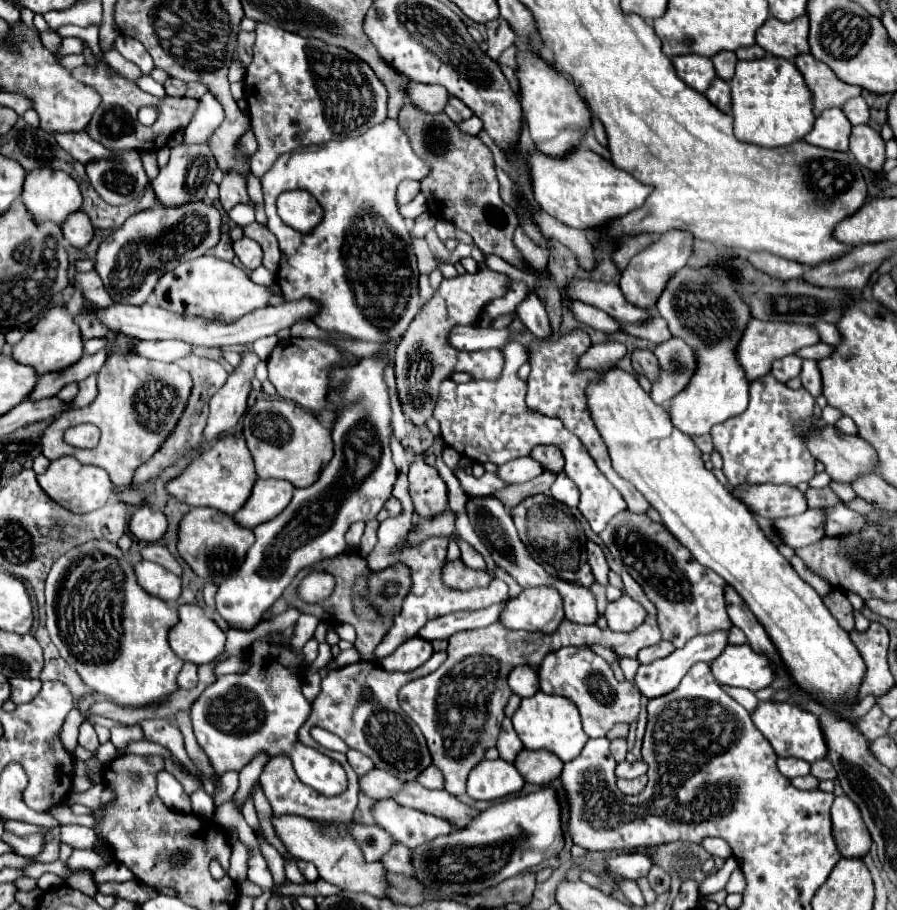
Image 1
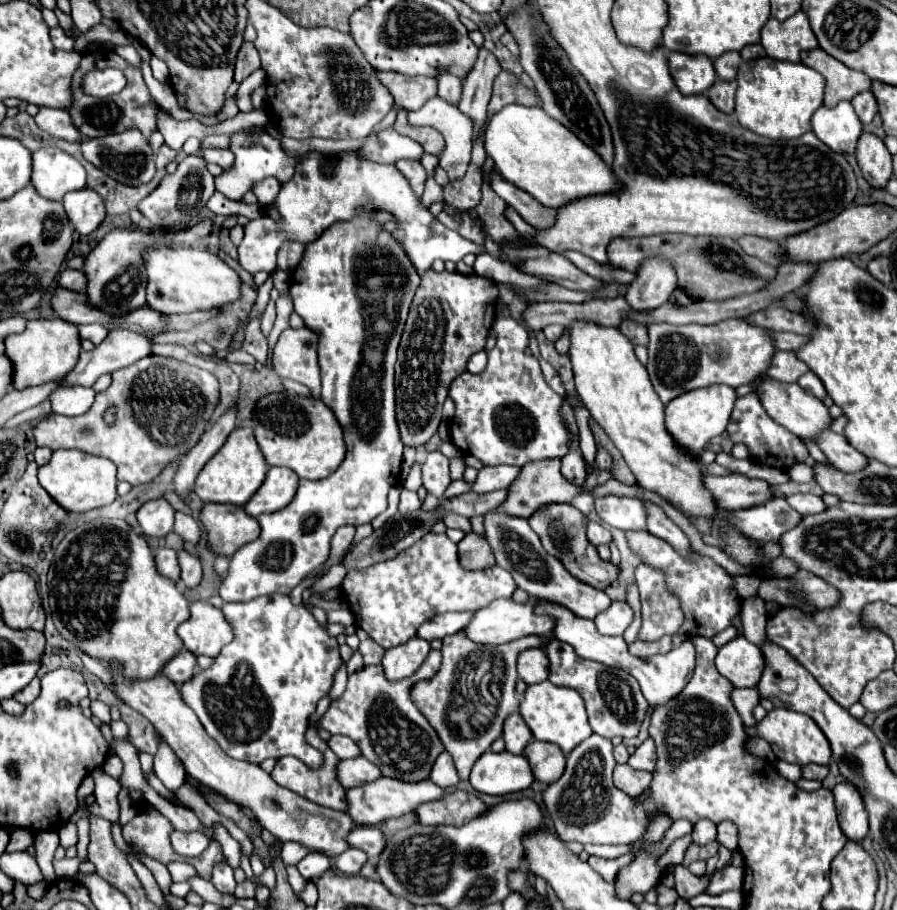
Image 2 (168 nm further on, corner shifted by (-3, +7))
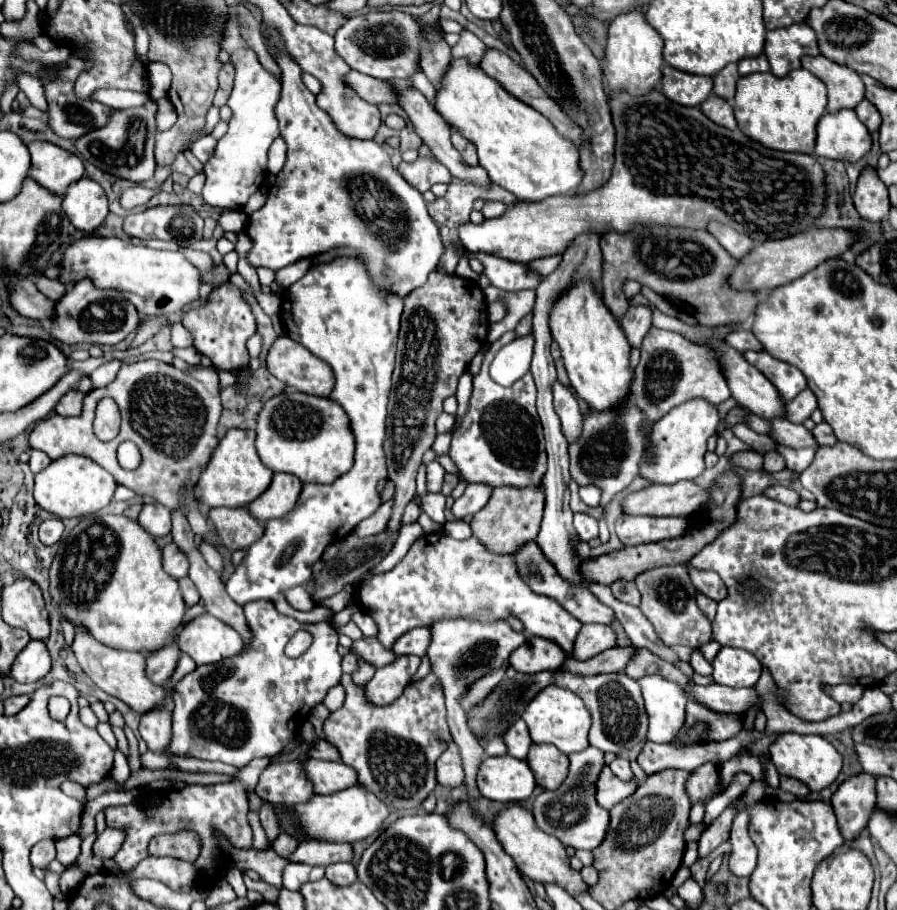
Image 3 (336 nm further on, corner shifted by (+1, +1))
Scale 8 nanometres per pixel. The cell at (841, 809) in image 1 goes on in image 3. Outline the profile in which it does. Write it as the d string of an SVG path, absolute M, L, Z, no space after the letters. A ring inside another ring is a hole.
M858 773L858 775L848 777L832 795L832 807L838 817L838 827L842 831L842 837L846 841L852 841L864 831L864 827L868 825L868 817L872 809L876 807L876 777L870 773Z

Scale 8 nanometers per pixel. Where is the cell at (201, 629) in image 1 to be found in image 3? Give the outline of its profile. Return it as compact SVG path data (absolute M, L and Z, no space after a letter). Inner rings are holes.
M204 613L182 627L180 635L180 651L190 655L196 665L218 663L228 657L234 657L242 651L240 635L226 625L224 621Z

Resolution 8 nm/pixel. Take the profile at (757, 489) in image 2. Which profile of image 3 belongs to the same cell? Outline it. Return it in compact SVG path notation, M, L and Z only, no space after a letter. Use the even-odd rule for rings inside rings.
M692 481L678 485L648 485L622 501L626 515L652 515L652 517L688 517L696 513L710 495L706 489Z

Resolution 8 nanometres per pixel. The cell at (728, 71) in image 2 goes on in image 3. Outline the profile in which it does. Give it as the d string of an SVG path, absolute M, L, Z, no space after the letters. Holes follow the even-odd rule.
M734 63L726 65L726 67L724 67L720 73L716 73L712 79L714 79L714 93L720 95L720 97L724 97L726 101L732 101L732 99L734 99L734 93L736 93L736 83L738 83L738 79L740 79L736 65L734 65Z

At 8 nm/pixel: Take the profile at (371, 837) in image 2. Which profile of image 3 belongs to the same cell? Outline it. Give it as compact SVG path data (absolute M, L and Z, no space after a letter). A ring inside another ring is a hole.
M300 841L294 853L286 857L290 863L308 863L328 867L332 863L350 861L352 847L350 843L324 843L324 841Z

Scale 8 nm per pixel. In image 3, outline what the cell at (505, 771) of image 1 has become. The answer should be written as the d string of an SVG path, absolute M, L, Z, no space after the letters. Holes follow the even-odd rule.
M502 755L486 757L482 761L478 771L478 787L486 799L514 803L528 799L536 783L526 761Z

